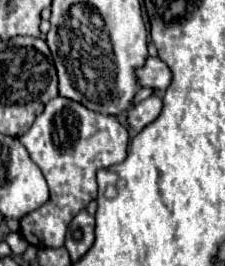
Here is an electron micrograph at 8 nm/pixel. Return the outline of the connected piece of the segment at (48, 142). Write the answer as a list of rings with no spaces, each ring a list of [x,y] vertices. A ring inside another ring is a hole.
[[[58,95],[46,103],[44,111],[36,115],[32,127],[20,135],[18,141],[26,147],[30,159],[42,169],[50,187],[50,199],[20,219],[20,233],[38,249],[62,247],[68,223],[78,211],[96,199],[96,171],[126,159],[126,127],[122,127],[114,115],[90,111],[80,103]]]

